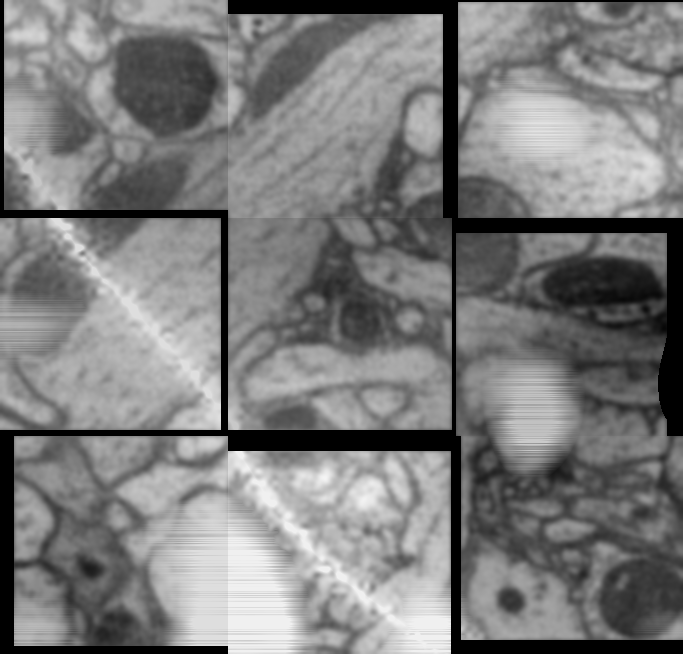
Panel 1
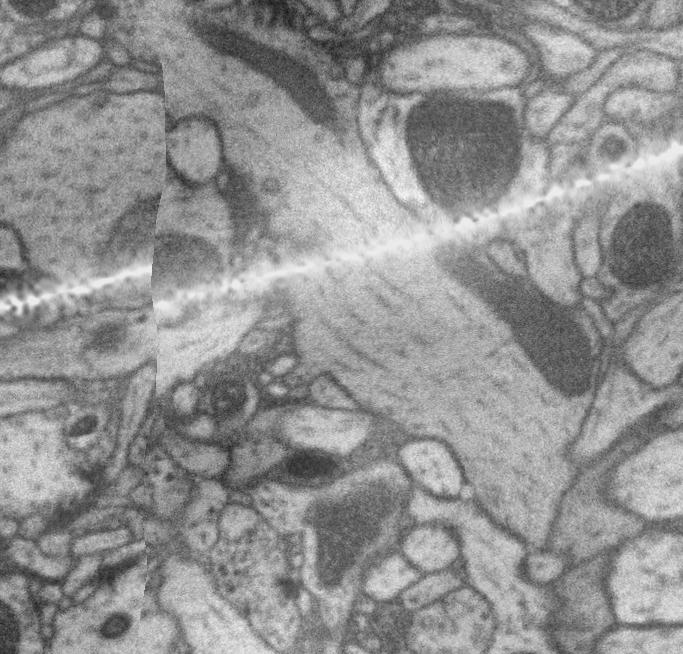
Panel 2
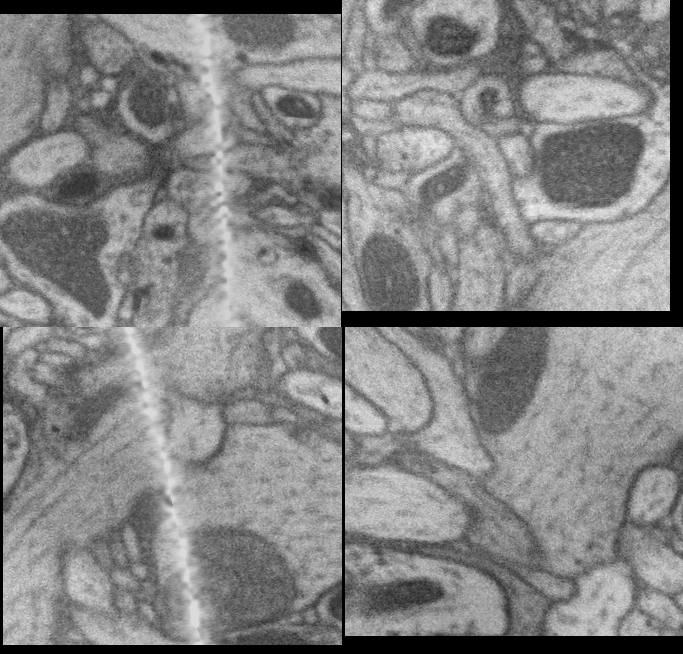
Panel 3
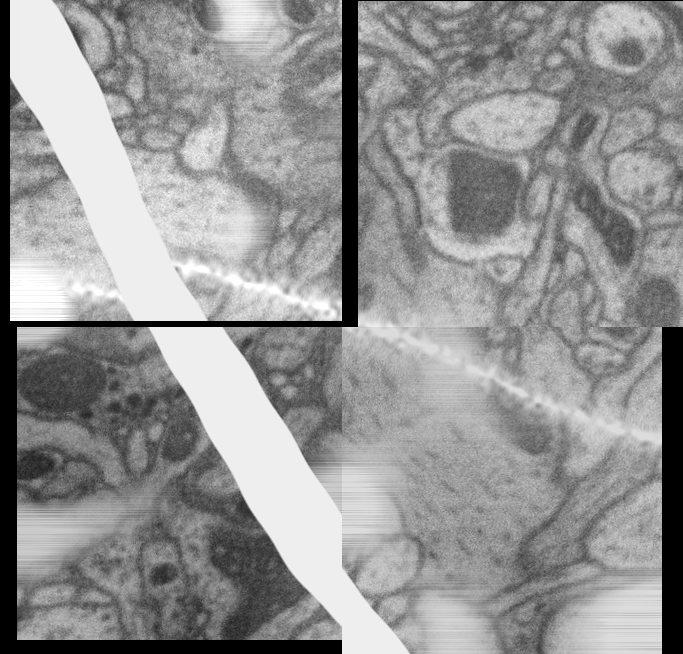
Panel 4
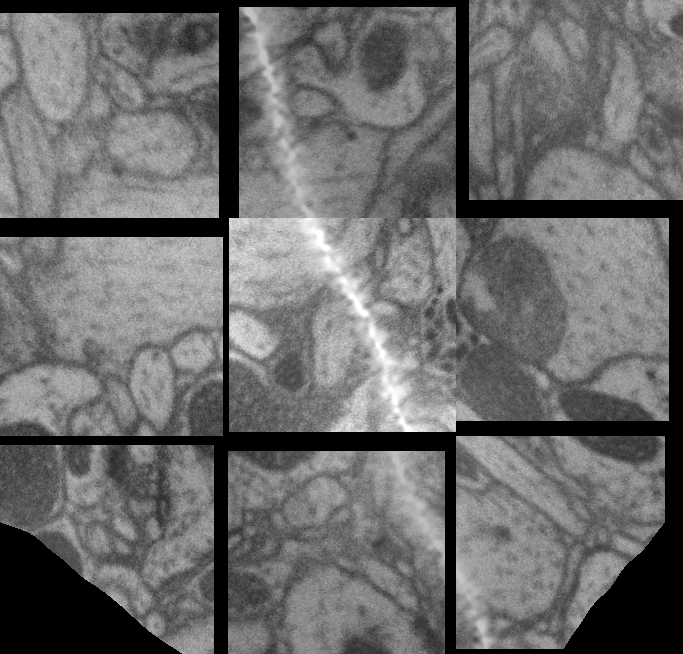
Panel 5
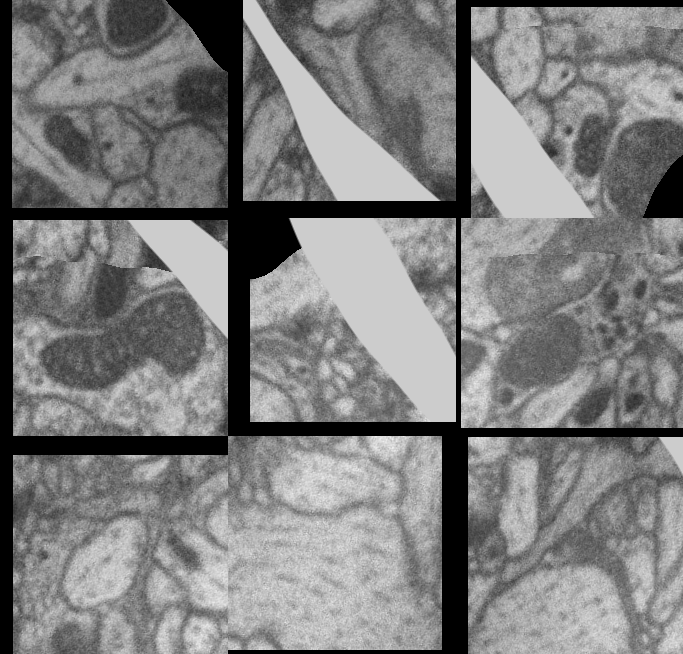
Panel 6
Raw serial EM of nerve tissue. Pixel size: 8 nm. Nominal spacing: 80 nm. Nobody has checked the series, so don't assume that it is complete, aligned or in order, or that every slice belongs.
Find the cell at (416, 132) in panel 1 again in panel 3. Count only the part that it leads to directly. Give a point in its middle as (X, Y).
(198, 432)

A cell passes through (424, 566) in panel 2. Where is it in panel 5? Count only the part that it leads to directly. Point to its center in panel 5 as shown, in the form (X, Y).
(152, 381)

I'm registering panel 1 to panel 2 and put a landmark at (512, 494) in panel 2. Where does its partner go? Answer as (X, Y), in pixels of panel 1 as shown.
(123, 450)

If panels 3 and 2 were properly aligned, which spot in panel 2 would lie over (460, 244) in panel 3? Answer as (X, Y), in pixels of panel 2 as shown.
(566, 220)

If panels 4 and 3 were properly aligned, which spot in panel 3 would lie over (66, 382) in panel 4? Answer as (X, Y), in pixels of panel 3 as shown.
(257, 27)

